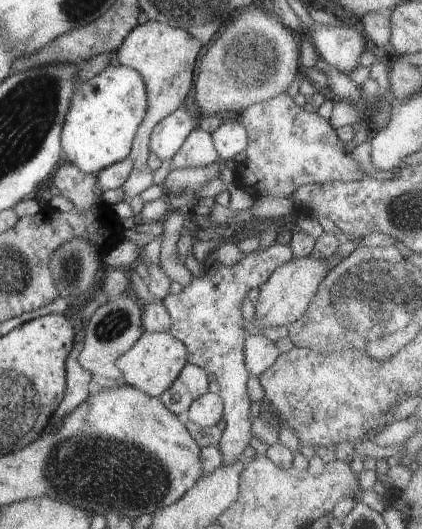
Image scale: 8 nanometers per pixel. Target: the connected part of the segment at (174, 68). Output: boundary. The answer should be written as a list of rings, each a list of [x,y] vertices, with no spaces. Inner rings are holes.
[[[152,20],[134,26],[117,49],[120,65],[132,67],[144,79],[146,101],[148,101],[148,111],[138,127],[129,154],[136,165],[132,169],[132,175],[122,185],[124,197],[120,197],[120,202],[130,202],[132,197],[139,195],[153,185],[155,171],[148,166],[152,131],[162,119],[166,118],[166,115],[170,115],[183,105],[184,99],[192,87],[195,63],[200,60],[204,50],[205,48],[202,47],[199,40],[188,32]]]

